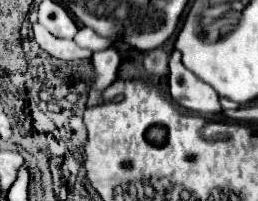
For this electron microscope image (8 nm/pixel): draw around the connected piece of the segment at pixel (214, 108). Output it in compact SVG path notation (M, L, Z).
M177 49L171 53L169 71L169 93L177 105L201 115L213 115L221 111L217 91L201 81L195 73L185 69Z

